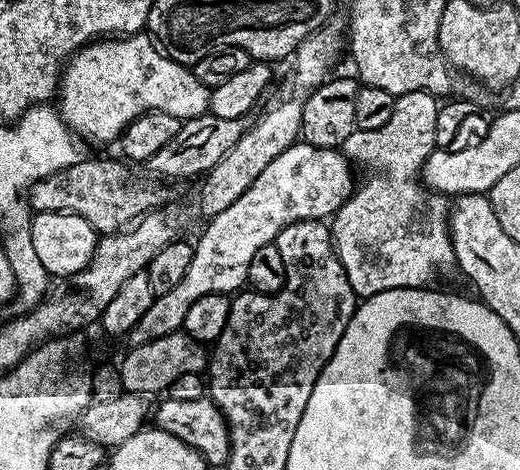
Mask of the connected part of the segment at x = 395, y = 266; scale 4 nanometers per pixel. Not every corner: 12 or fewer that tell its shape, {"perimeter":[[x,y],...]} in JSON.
{"perimeter":[[397,96],[340,149],[366,180],[332,217],[362,299],[455,266],[447,196],[420,178],[439,106]]}

